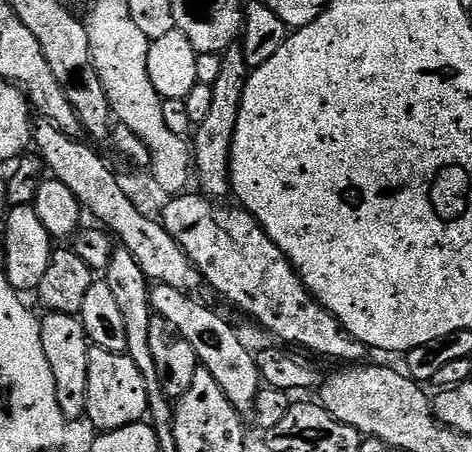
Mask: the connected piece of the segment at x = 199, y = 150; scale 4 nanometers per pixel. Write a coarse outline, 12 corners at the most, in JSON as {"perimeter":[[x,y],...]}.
{"perimeter":[[241,47],[222,56],[208,118],[193,133],[196,184],[232,192],[230,151],[252,69]]}

